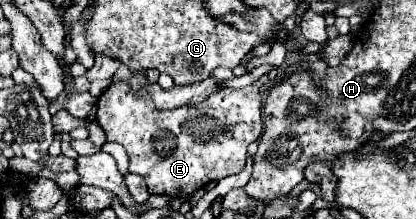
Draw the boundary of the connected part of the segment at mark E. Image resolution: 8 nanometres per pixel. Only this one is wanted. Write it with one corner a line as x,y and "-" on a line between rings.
123,84
109,86
97,100
97,122
105,130
109,142
119,142
129,156
129,172
143,176
147,190
151,194
167,194
171,198
183,198
209,182
217,182
225,176
237,174
245,166
245,152
251,142
255,142
263,132
261,120
261,92
255,86
241,90
223,88
213,92
207,100
199,102
195,108
183,106
177,110
155,110
147,98
135,98
127,92

